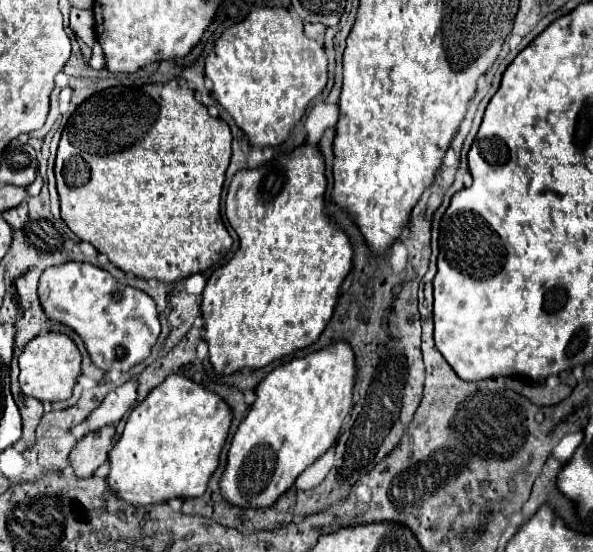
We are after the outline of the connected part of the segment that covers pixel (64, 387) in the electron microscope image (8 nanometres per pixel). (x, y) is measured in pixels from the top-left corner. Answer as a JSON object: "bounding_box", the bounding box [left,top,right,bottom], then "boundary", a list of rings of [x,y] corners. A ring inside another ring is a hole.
{"bounding_box":[18,333,80,401],"boundary":[[[44,333],[34,337],[18,357],[20,389],[24,395],[38,401],[64,401],[72,395],[76,377],[80,375],[80,351],[76,343],[64,333]]]}

